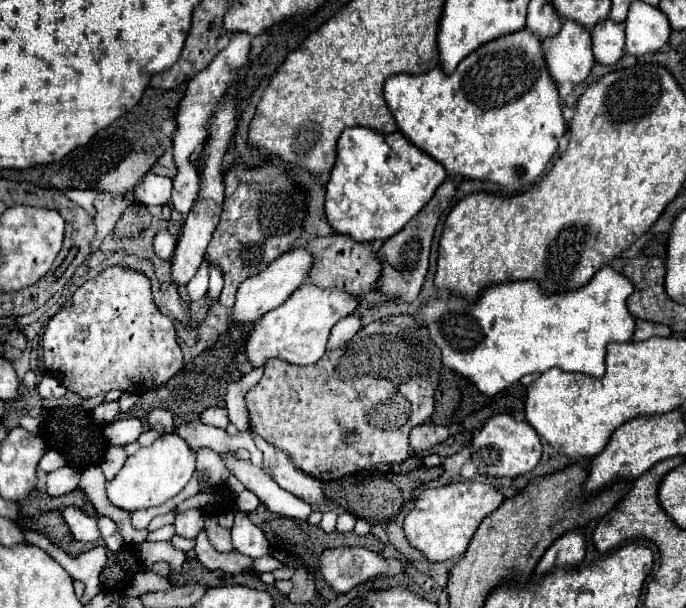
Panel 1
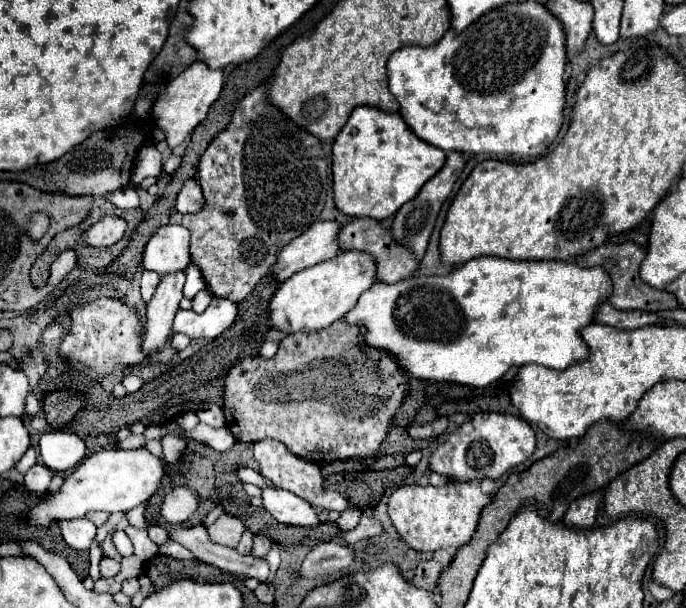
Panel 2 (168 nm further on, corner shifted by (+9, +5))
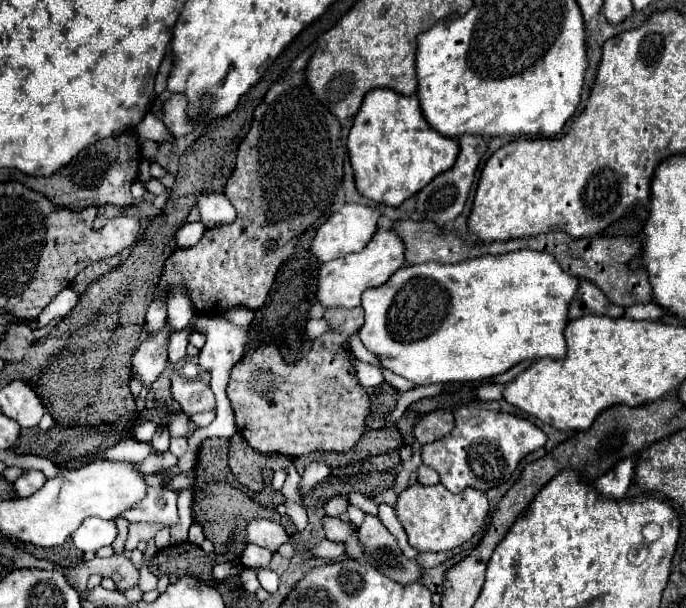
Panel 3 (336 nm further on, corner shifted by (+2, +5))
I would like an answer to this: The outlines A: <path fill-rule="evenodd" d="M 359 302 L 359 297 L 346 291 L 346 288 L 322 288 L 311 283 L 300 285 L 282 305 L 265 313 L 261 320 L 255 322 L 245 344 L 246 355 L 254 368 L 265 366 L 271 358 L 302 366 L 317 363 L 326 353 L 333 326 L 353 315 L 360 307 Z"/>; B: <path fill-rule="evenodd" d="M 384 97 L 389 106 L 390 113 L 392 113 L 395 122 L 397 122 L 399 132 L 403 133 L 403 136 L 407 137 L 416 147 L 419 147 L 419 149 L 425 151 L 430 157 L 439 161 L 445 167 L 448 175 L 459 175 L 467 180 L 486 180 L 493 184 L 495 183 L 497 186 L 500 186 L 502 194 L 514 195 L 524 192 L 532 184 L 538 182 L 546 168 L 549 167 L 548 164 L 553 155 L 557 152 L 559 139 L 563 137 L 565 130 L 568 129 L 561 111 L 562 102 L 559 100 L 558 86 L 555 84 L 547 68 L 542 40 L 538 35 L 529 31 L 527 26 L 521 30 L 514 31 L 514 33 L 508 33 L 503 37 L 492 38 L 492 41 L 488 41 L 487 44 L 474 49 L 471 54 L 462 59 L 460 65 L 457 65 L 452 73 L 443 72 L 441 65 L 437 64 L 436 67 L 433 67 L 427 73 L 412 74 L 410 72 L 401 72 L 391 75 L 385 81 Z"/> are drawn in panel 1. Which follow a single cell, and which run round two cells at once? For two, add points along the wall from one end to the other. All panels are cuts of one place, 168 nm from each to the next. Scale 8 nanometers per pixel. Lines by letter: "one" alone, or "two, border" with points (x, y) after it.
A: one
B: one

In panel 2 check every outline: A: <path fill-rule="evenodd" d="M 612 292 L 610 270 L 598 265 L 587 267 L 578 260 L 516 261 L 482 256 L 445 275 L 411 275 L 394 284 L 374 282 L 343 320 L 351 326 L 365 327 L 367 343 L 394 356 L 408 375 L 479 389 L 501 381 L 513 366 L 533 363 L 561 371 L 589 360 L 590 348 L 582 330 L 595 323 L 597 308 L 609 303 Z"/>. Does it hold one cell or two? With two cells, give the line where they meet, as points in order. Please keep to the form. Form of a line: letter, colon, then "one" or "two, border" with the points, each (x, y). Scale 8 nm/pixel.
A: one

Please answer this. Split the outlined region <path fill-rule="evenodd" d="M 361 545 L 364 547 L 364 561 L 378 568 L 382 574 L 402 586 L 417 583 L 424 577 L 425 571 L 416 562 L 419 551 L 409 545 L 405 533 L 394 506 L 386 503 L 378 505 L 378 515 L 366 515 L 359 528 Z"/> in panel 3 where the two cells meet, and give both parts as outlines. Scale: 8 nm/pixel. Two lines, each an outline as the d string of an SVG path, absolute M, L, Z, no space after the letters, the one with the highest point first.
M386 503L378 505L378 518L383 523L383 526L387 528L388 532L396 539L397 545L401 547L401 550L407 559L417 559L419 551L409 545L408 538L405 533L394 506Z
M366 515L359 528L361 545L364 547L364 561L378 568L382 574L391 578L391 580L402 584L402 586L417 583L421 577L424 577L425 571L416 559L407 559L403 554L401 547L397 545L396 539L383 526L378 515Z

